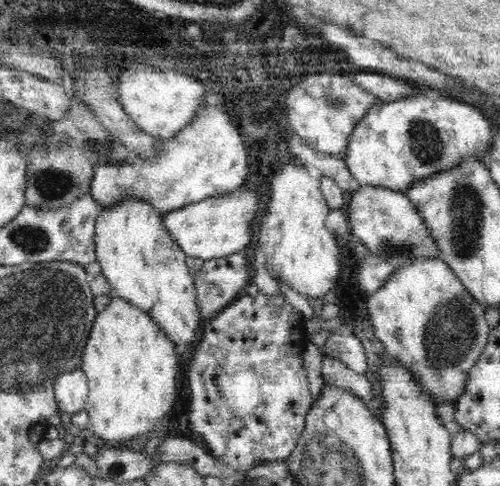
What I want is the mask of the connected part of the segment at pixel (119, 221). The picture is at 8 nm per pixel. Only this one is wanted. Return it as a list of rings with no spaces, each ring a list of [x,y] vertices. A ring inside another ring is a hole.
[[[126,196],[113,206],[102,208],[96,220],[96,262],[99,263],[103,276],[111,284],[114,294],[149,313],[169,340],[187,346],[203,338],[202,325],[205,321],[201,321],[199,308],[195,304],[194,279],[187,268],[185,252],[177,246],[169,231],[162,225],[162,217],[153,205],[135,196]]]

